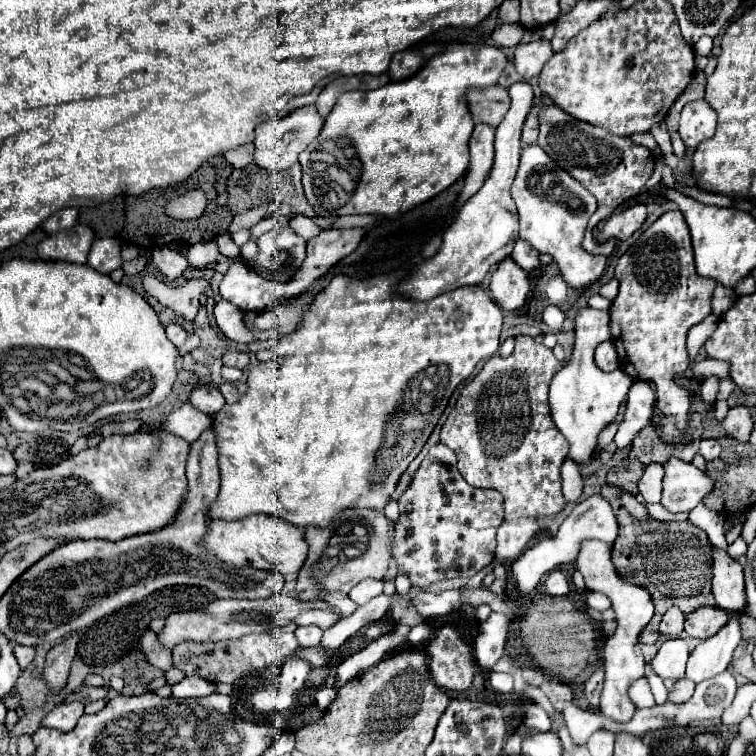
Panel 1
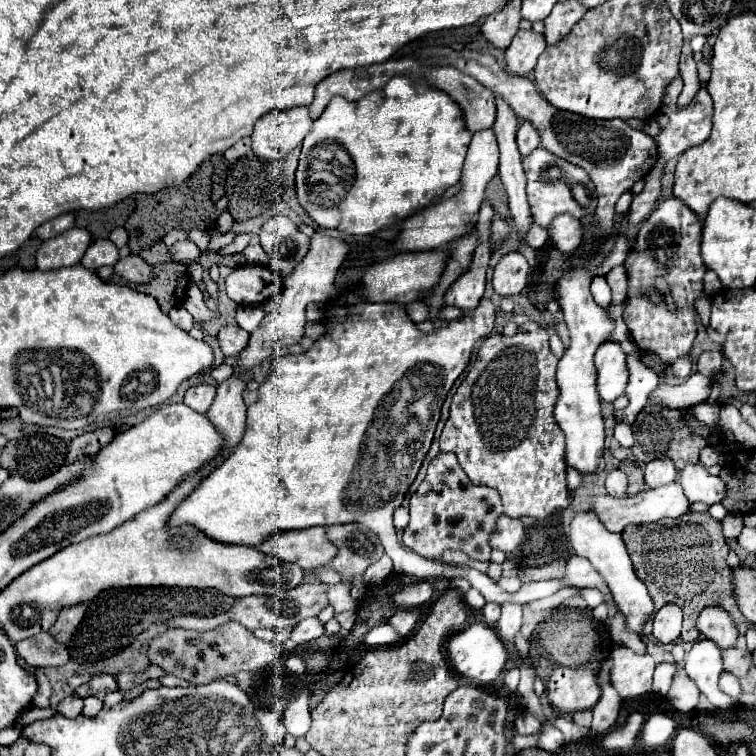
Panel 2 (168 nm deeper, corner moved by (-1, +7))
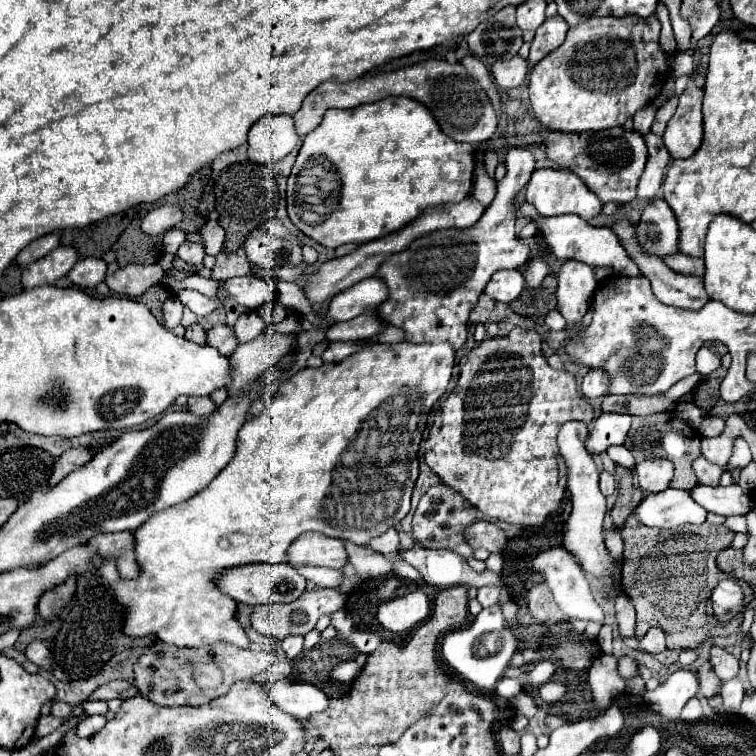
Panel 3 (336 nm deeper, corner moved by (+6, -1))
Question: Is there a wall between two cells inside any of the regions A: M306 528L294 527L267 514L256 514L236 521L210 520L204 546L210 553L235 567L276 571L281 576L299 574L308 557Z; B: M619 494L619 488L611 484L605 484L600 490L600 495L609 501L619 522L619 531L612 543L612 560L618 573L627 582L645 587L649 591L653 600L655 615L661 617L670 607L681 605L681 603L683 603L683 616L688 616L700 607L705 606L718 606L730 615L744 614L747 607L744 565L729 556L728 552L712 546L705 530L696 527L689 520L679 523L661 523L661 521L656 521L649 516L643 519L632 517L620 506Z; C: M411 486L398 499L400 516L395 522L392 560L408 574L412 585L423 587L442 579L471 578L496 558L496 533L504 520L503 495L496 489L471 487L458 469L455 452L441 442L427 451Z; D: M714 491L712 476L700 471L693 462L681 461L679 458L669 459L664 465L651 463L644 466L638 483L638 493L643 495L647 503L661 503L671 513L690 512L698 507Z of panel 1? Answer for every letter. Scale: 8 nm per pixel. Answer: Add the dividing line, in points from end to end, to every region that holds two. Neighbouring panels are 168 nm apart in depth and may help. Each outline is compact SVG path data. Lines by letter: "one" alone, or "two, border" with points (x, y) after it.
A: one
B: two, border (712, 546), (711, 591), (716, 605)
C: one
D: two, border (664, 465), (662, 484), (660, 502)

